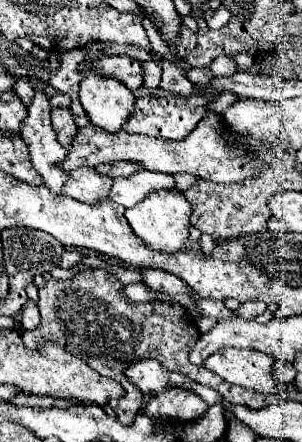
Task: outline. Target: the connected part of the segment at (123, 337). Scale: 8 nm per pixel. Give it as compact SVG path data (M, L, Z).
M93 269L85 271L75 279L69 281L57 281L49 279L45 287L39 289L39 311L41 311L41 325L33 331L23 331L23 343L37 351L41 345L57 343L65 351L73 353L75 357L81 357L89 367L93 367L97 373L115 379L125 389L125 397L111 399L109 405L117 413L117 419L123 425L131 425L135 415L141 411L143 393L137 389L129 379L125 377L125 371L147 357L157 359L165 369L183 373L195 383L209 385L215 391L219 391L229 403L243 405L249 409L263 409L265 405L281 401L279 395L263 395L249 389L243 389L239 385L227 383L219 375L211 373L205 367L195 367L189 363L187 355L189 349L199 339L199 331L193 323L193 317L189 311L179 303L169 301L147 301L147 303L129 303L121 297L119 289L123 285L107 273L105 269Z

